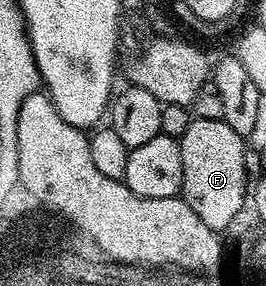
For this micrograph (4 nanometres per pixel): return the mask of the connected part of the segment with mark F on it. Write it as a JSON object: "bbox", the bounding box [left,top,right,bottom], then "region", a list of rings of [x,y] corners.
{"bbox":[179,119,247,231],"region":[[[193,119],[186,133],[179,138],[183,155],[183,183],[180,196],[207,223],[207,227],[218,231],[225,228],[247,205],[247,181],[245,185],[246,138],[231,128],[224,119]]]}

